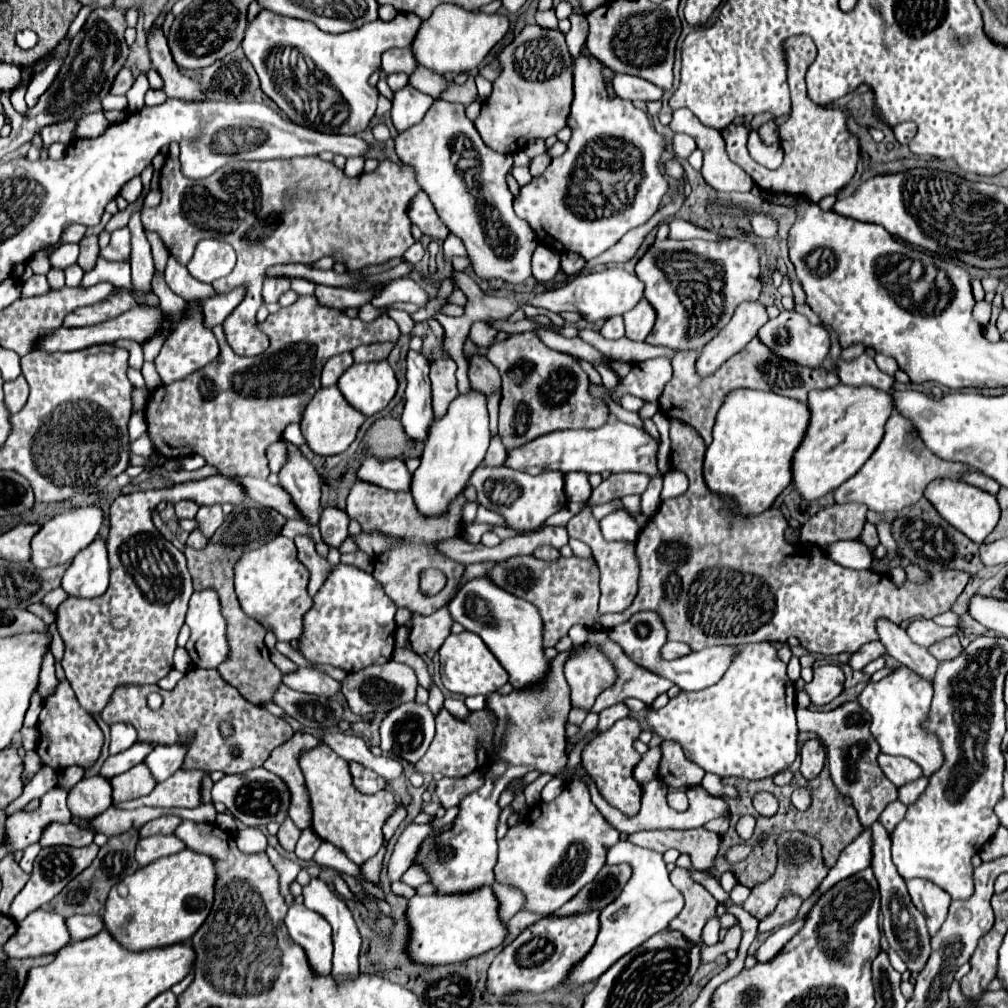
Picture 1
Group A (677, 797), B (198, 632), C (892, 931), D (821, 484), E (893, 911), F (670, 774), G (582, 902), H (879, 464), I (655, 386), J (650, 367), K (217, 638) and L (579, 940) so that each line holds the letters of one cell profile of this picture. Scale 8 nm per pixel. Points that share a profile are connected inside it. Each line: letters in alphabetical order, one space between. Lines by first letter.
A
B K
C E
D
F
G
H
I J
L

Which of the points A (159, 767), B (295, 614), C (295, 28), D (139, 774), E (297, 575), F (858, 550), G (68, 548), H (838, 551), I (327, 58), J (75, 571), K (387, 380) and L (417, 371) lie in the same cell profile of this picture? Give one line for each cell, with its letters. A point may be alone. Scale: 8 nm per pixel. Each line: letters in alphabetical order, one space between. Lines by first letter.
A
B E
C I
D
F H
G
J
K
L

